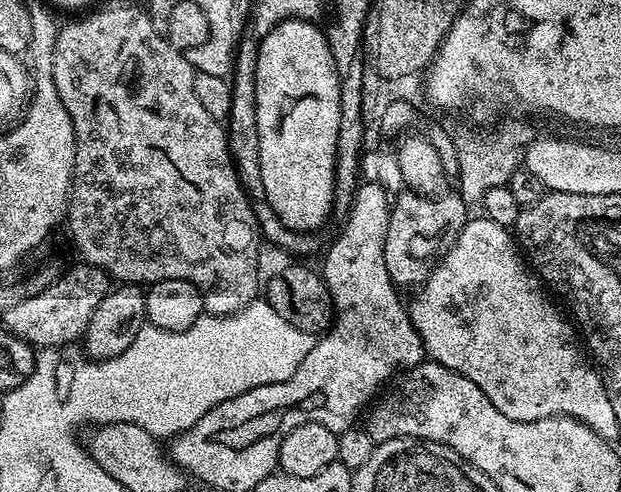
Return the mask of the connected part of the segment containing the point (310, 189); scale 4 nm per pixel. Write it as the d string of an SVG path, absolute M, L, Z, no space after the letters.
M292 17L290 21L281 21L270 33L264 34L258 44L258 65L255 71L255 119L258 120L259 133L259 162L262 172L263 188L266 192L265 201L278 213L279 219L288 229L296 233L312 233L320 230L330 220L333 201L333 180L336 171L336 144L339 141L340 123L340 87L341 76L331 55L331 47L325 38L325 32L312 21L301 21L298 17Z

